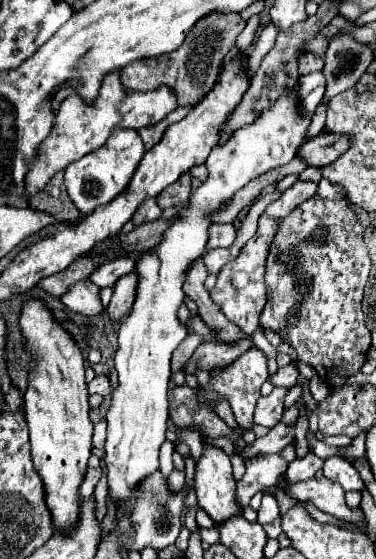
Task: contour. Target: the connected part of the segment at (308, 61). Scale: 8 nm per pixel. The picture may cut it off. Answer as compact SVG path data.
M304 52L304 54L300 54L298 56L298 72L300 74L310 74L310 72L320 72L322 70L322 66L324 66L324 60L320 58L320 56L316 56L316 54L308 54L308 52Z

